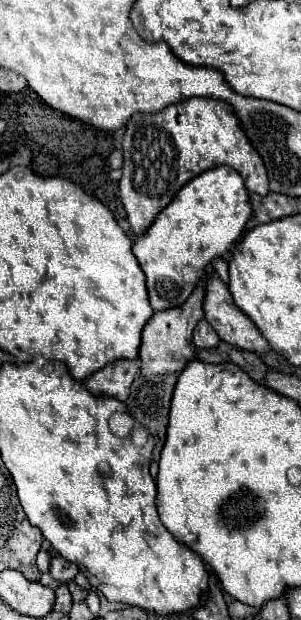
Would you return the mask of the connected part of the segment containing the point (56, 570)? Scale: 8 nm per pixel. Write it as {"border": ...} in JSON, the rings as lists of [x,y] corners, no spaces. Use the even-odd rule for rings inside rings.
{"border":[[[55,556],[55,558],[51,560],[51,576],[53,576],[55,580],[59,580],[59,582],[69,582],[69,580],[73,580],[77,574],[79,574],[77,564],[65,560],[63,556]]]}

